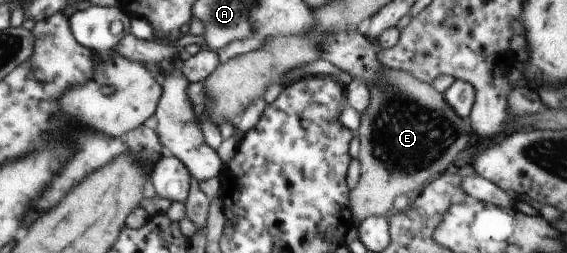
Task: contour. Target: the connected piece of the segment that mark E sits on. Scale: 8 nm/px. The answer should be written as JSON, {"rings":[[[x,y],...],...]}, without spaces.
{"rings":[[[387,67],[382,69],[384,78],[368,88],[369,106],[360,114],[360,123],[356,130],[360,173],[357,184],[349,191],[349,208],[352,214],[349,225],[355,228],[370,216],[387,218],[395,196],[406,194],[411,198],[413,190],[417,192],[421,184],[443,172],[445,166],[455,158],[457,152],[465,148],[467,140],[471,138],[472,130],[468,119],[458,117],[444,101],[442,93],[435,91],[430,84],[418,81],[411,73]]]}

